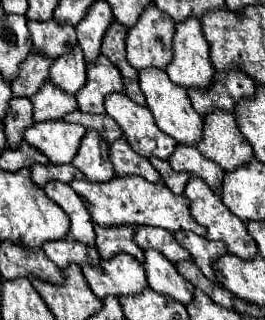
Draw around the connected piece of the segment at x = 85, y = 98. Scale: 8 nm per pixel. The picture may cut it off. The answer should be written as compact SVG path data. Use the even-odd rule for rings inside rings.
M99 56L95 64L87 66L87 84L75 94L75 100L81 112L105 114L105 96L123 90L119 70L105 56Z

